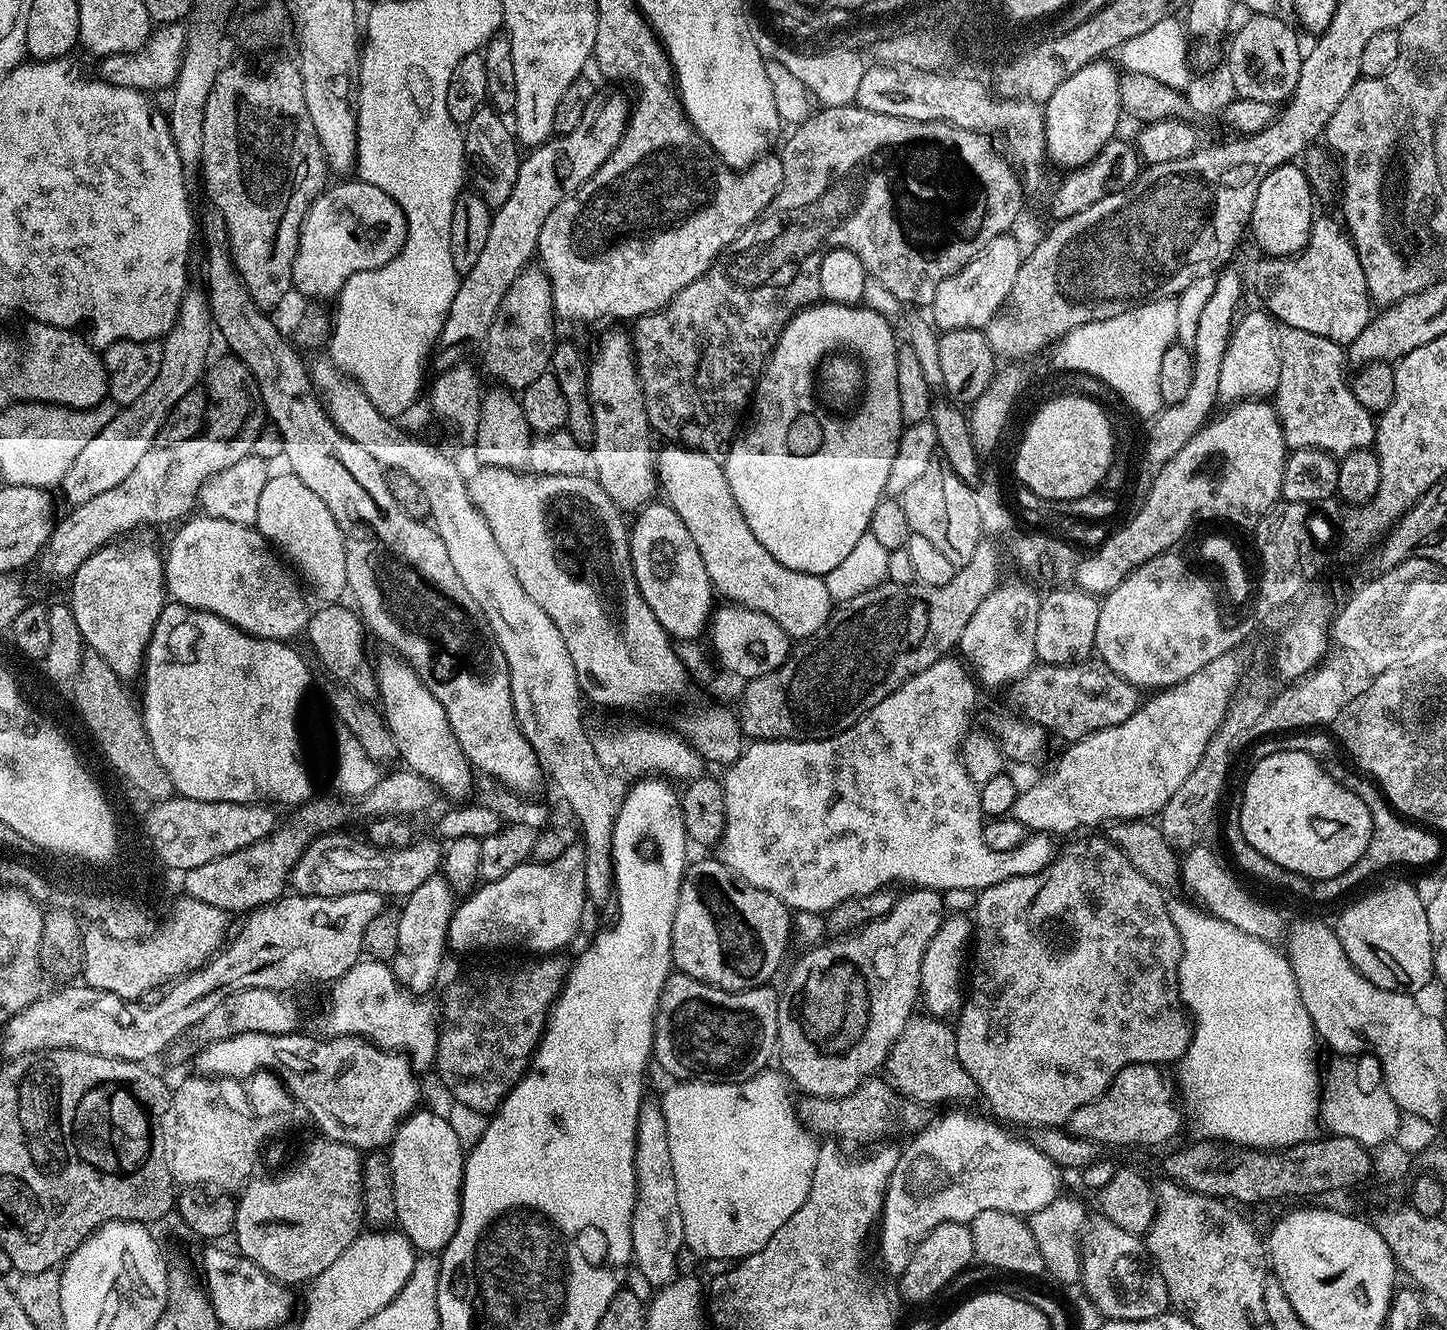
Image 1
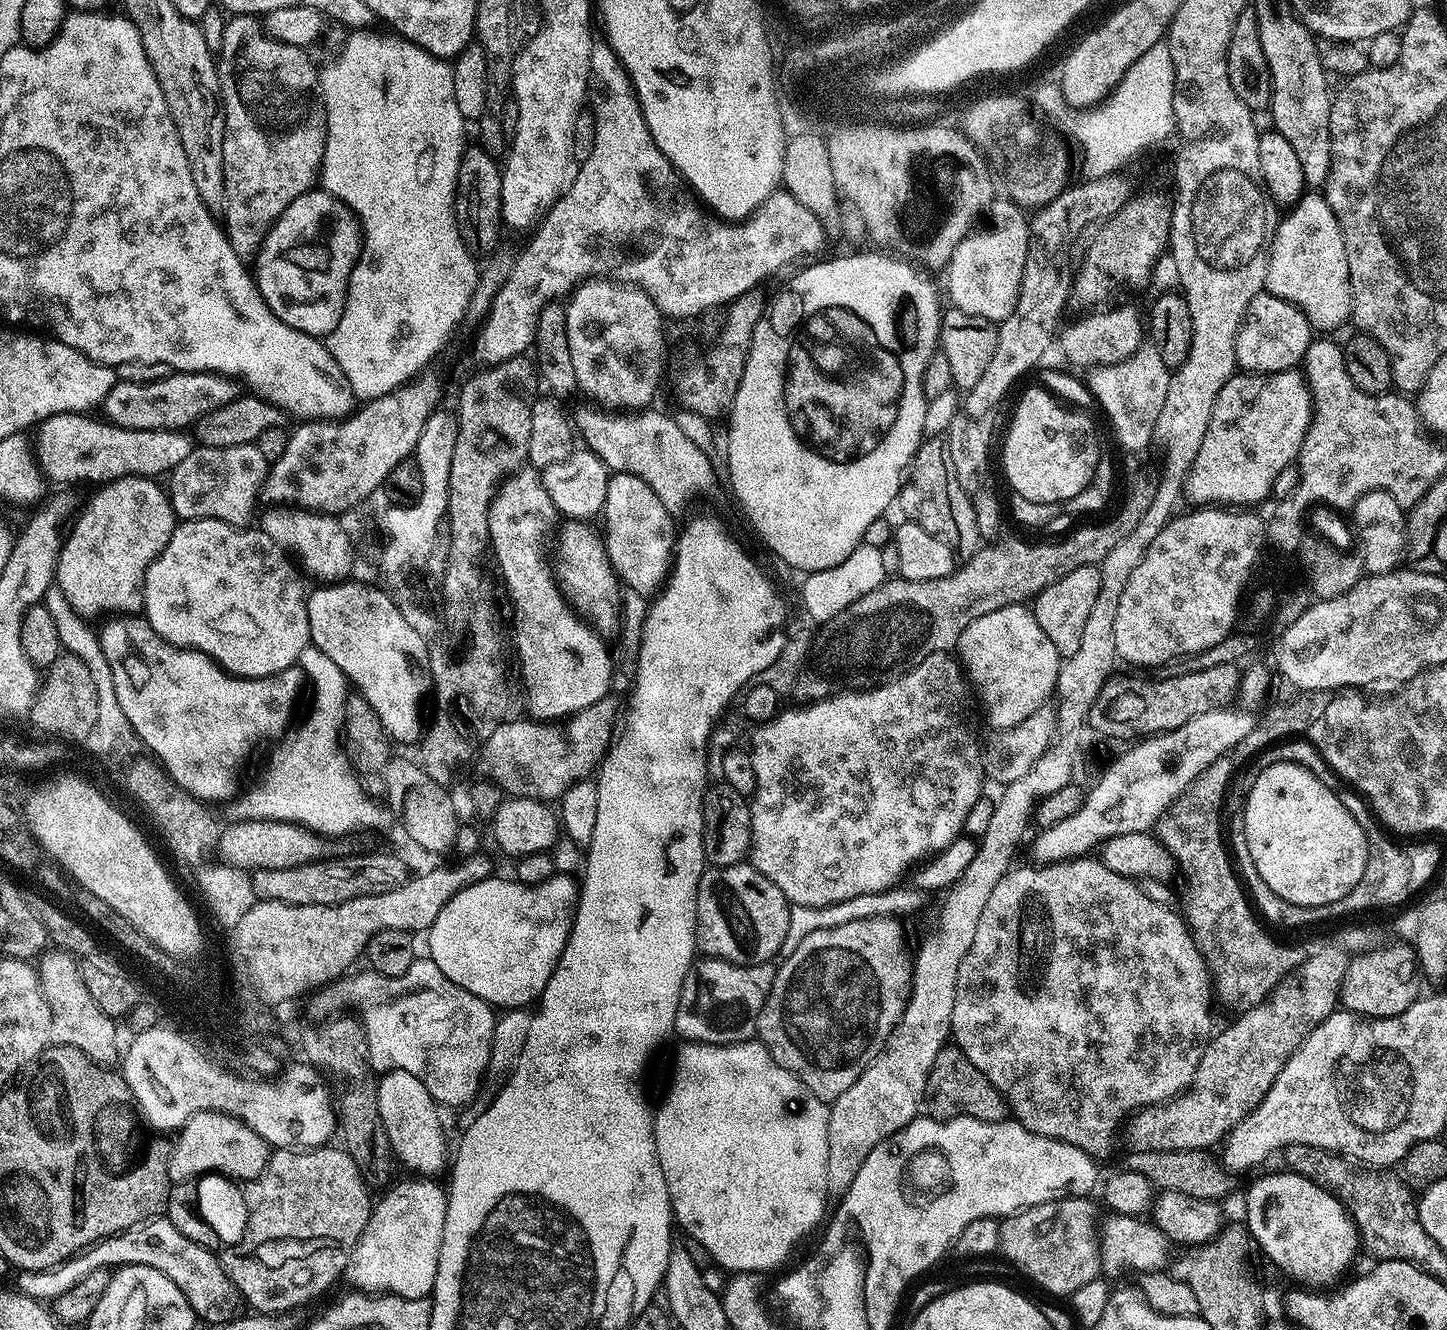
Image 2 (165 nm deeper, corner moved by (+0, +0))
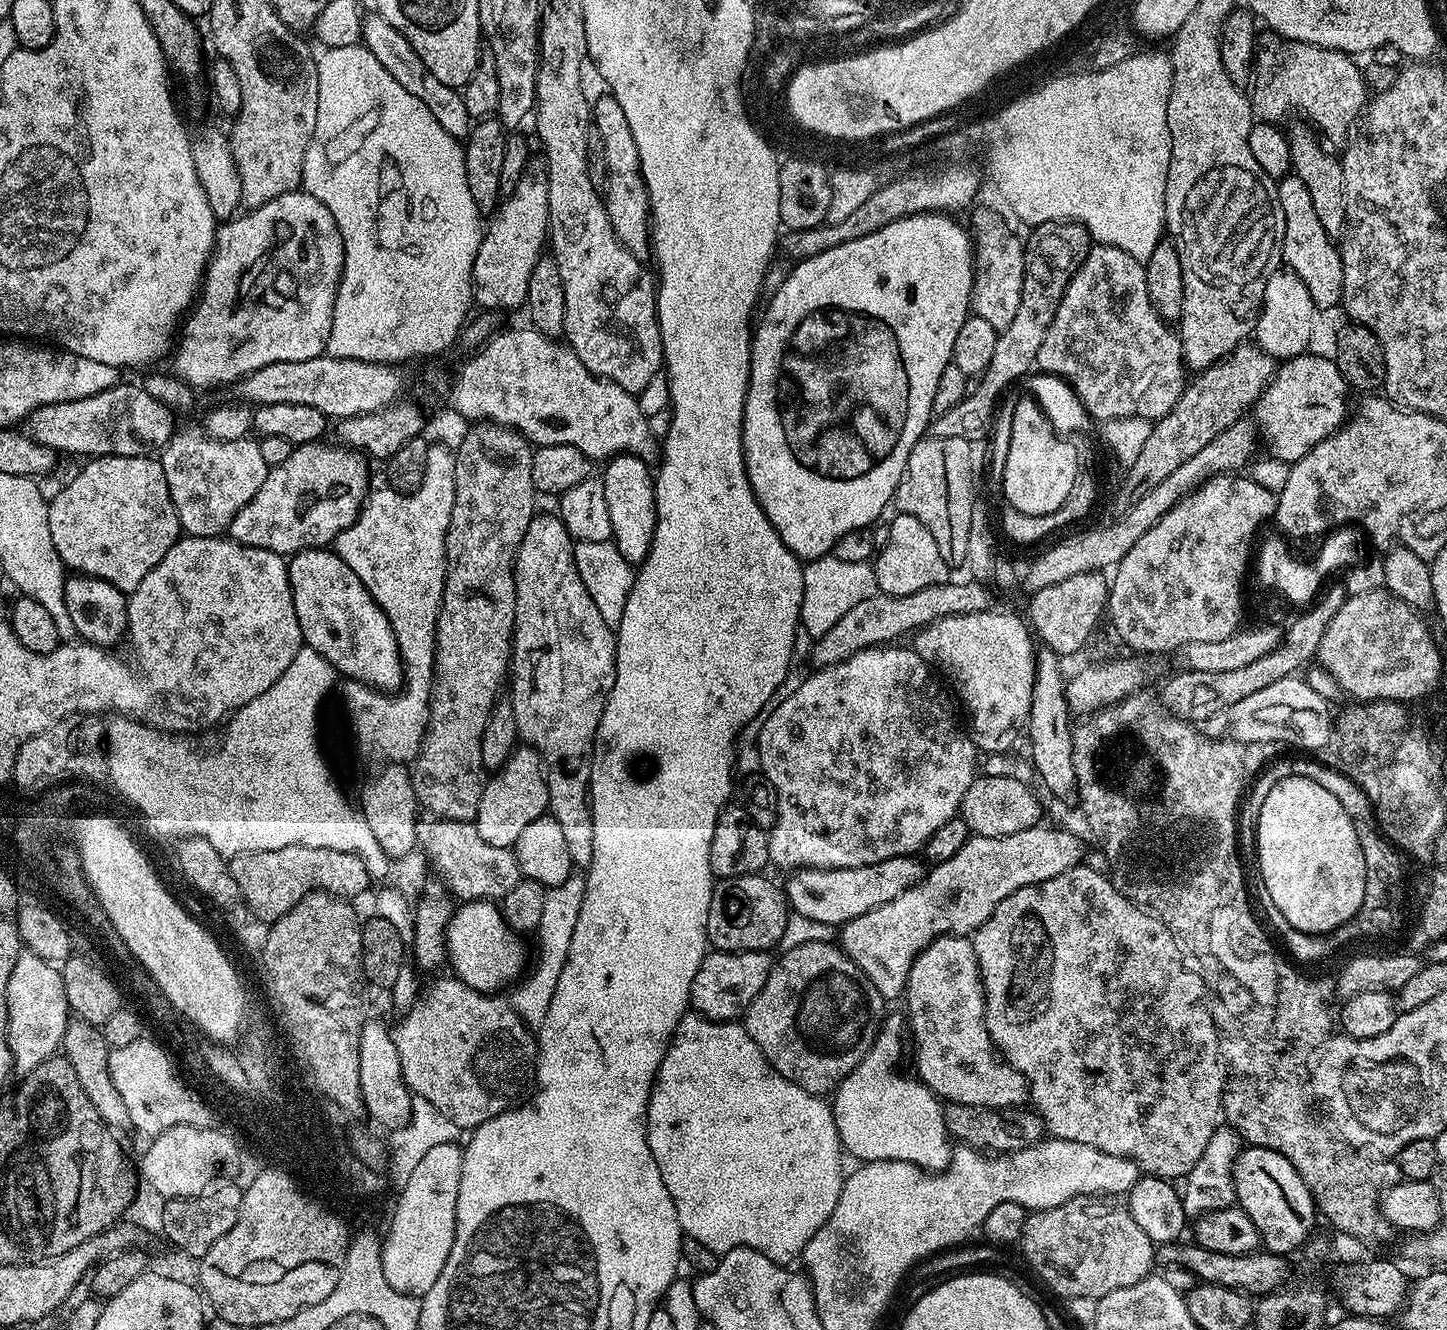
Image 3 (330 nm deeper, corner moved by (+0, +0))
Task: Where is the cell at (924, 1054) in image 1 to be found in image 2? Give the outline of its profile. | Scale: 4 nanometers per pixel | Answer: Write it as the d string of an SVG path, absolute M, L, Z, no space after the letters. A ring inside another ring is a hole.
M955 1046L941 1048L928 1075L928 1090L922 1101L927 1115L934 1120L953 1120L959 1116L978 1118L982 1122L998 1122L1009 1115L1010 1109L1000 1091Z

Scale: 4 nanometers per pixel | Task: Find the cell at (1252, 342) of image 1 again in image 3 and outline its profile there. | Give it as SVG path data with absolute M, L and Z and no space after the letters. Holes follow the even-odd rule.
M1277 270L1266 282L1264 300L1260 304L1260 314L1254 329L1255 343L1277 362L1291 360L1293 356L1303 356L1310 346L1310 334L1318 315L1314 298L1306 288L1306 282L1290 270Z

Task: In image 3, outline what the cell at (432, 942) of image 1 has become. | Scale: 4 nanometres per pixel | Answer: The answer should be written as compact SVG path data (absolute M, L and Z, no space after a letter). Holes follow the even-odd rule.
M528 746L510 752L508 759L491 776L485 781L474 823L478 834L490 846L513 847L526 826L548 812L548 782L539 755Z

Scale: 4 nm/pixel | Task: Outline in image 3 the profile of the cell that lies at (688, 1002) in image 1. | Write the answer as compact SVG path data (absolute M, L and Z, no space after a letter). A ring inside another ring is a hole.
M709 951L692 983L691 1007L707 1020L732 1022L743 1017L772 973L774 960L770 957L768 952Z

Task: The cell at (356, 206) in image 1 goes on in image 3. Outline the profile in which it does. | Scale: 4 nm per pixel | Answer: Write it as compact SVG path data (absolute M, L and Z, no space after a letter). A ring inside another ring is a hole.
M293 190L278 194L276 198L270 198L270 202L245 211L243 214L245 216L237 215L217 227L216 241L212 247L212 254L208 258L208 267L198 289L198 295L195 297L194 307L187 313L186 319L183 321L183 324L185 323L184 337L181 338L180 345L176 348L176 357L172 360L173 369L171 368L171 371L176 378L183 380L192 390L220 388L223 384L232 386L241 377L248 376L262 366L270 366L274 362L302 362L315 356L323 356L328 347L330 326L334 318L336 291L340 285L340 275L344 269L342 234L330 214L330 210L326 210L326 206L322 206L322 202L318 202L318 198L314 198L308 192Z

